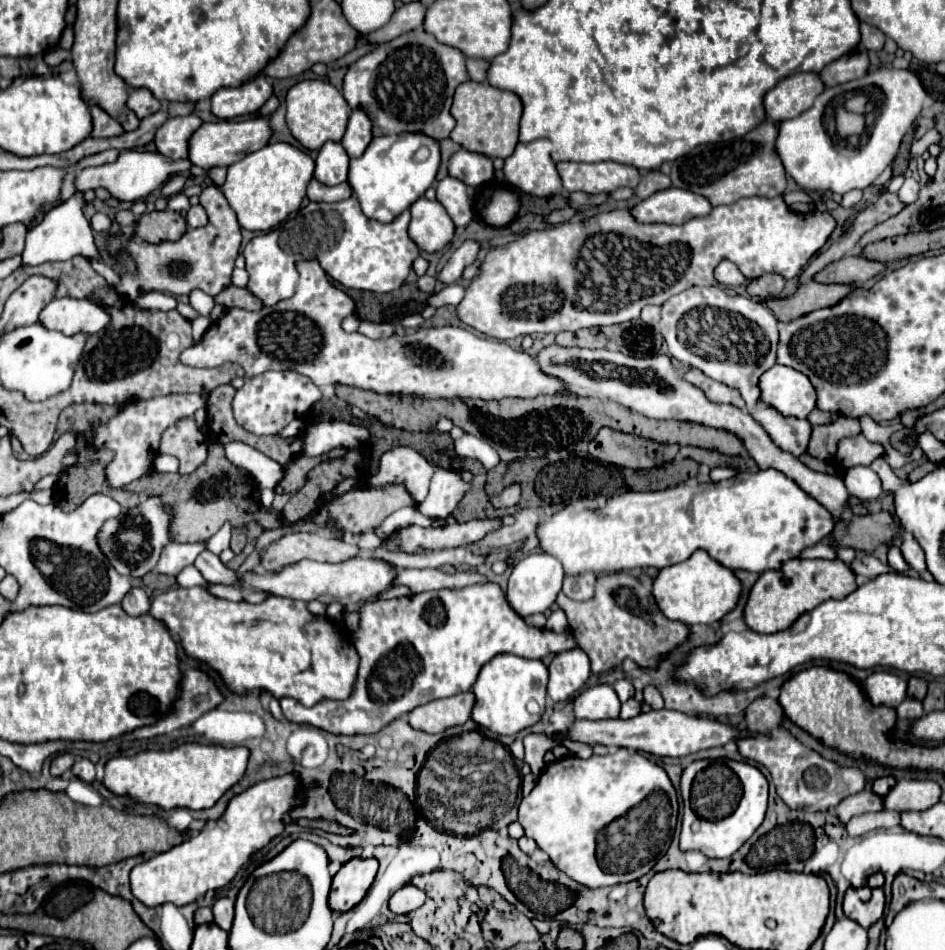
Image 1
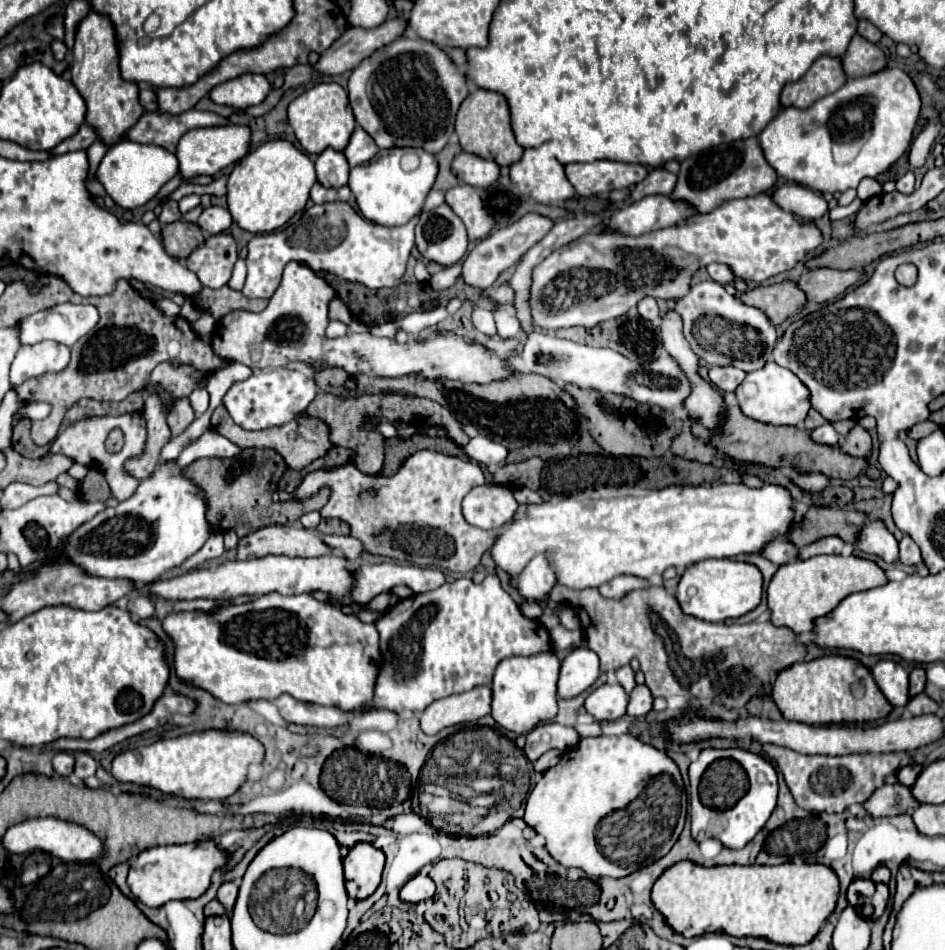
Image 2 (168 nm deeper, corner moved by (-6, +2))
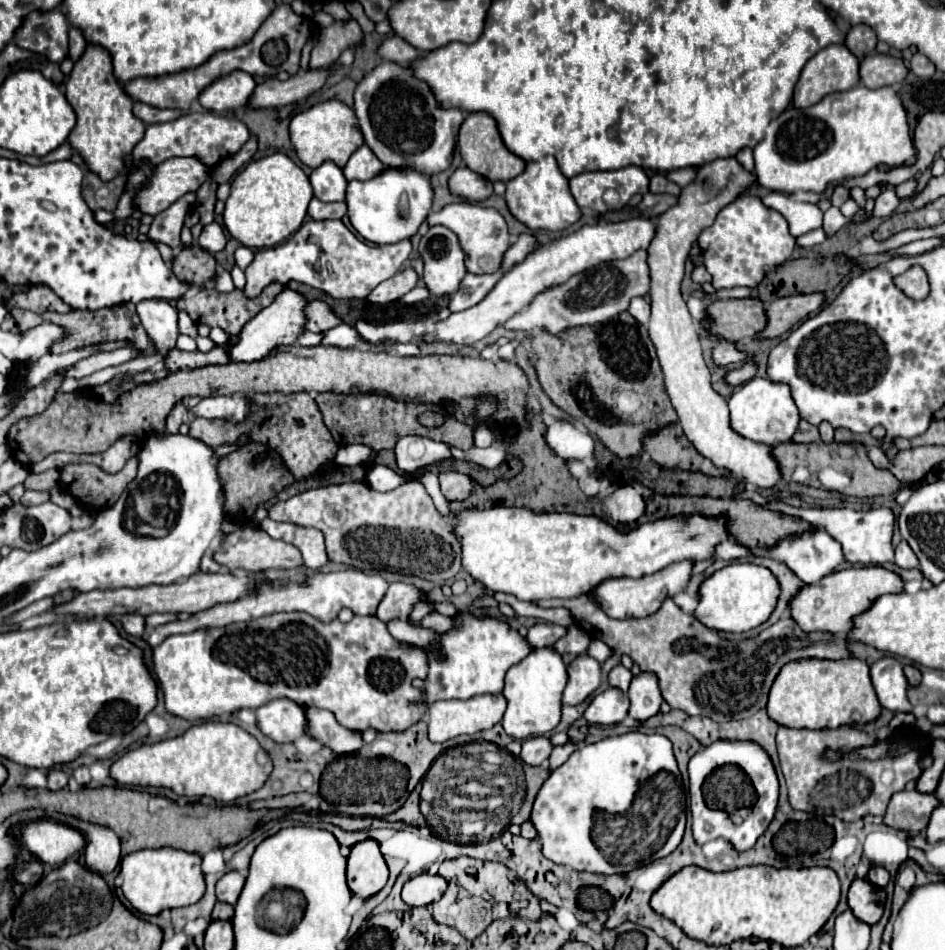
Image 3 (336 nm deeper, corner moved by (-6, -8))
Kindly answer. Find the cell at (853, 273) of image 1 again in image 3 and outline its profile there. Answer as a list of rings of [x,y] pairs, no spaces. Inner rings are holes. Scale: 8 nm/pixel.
[[[822,293],[814,295],[792,295],[786,299],[776,299],[766,305],[766,329],[758,333],[760,339],[774,339],[790,331],[794,325],[804,321],[810,313],[822,307]]]

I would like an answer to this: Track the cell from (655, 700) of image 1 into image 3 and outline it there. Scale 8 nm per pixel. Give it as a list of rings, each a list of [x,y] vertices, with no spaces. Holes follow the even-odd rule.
[[[586,595],[574,599],[546,599],[538,601],[538,607],[564,607],[572,613],[576,625],[590,637],[602,639],[614,649],[614,655],[602,665],[604,673],[620,663],[620,655],[630,655],[642,671],[654,671],[660,679],[664,701],[672,709],[680,709],[688,715],[710,717],[718,723],[732,719],[748,719],[756,711],[766,707],[768,691],[782,669],[782,665],[816,657],[816,659],[848,659],[850,637],[834,633],[806,633],[798,623],[786,615],[772,627],[764,629],[756,637],[728,641],[722,639],[714,629],[702,625],[694,615],[686,615],[672,599],[666,599],[660,611],[644,619],[610,619],[598,609]],[[696,621],[696,635],[694,635]]]

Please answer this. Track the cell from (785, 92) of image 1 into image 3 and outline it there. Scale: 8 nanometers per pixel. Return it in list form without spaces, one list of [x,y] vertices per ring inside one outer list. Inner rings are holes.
[[[828,45],[822,51],[818,51],[812,59],[808,59],[808,63],[804,65],[800,79],[794,87],[794,105],[798,109],[810,107],[814,103],[818,103],[822,97],[834,93],[834,91],[848,91],[850,87],[860,83],[860,61],[856,55],[850,53],[850,49],[846,45]]]

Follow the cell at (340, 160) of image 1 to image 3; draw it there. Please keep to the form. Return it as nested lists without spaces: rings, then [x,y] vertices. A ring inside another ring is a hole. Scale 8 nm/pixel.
[[[330,161],[322,163],[310,173],[310,183],[314,187],[314,197],[320,201],[344,201],[346,177],[342,169]]]

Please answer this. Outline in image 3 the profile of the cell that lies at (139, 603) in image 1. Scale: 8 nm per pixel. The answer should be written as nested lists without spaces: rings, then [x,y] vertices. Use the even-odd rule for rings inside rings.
[[[134,613],[122,615],[120,623],[122,623],[122,627],[124,627],[124,631],[128,635],[134,635],[134,637],[142,637],[144,635],[144,617],[142,615],[134,615]]]

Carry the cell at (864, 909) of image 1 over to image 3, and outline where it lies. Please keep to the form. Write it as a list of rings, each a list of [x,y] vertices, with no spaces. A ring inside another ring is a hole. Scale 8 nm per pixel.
[[[854,879],[848,891],[848,905],[852,913],[868,925],[874,925],[882,917],[886,893],[880,887],[874,887],[866,879]]]

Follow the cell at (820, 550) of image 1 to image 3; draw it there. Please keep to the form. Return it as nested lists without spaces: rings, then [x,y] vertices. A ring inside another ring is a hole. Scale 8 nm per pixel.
[[[728,539],[728,541],[722,541],[714,547],[714,555],[720,557],[720,559],[726,559],[726,561],[732,561],[732,559],[738,559],[738,557],[748,557],[750,553],[748,553],[746,547]]]

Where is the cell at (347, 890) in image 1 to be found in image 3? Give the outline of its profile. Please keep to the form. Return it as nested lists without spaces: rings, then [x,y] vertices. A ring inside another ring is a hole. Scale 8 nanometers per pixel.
[[[374,839],[360,841],[348,857],[348,887],[352,893],[368,899],[388,881],[388,867]]]

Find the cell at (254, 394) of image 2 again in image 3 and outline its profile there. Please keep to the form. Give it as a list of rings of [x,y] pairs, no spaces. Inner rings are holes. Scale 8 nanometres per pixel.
[[[244,395],[236,397],[206,397],[200,399],[196,407],[188,409],[194,417],[206,417],[206,419],[234,419],[234,423],[240,423],[250,413],[250,401]]]

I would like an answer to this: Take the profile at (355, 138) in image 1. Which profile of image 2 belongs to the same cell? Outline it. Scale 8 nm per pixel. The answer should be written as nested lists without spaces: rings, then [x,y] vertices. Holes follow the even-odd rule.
[[[356,125],[354,133],[350,137],[350,143],[344,149],[344,155],[346,155],[348,163],[352,167],[360,165],[360,163],[366,163],[374,157],[374,153],[378,153],[378,145],[374,143],[374,139],[360,125]]]

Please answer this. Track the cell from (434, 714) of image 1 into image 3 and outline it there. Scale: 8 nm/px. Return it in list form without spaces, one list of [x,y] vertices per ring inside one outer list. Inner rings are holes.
[[[502,693],[498,695],[474,695],[470,699],[448,699],[448,701],[436,701],[430,705],[430,713],[428,713],[428,735],[430,741],[434,743],[444,743],[448,739],[454,739],[458,735],[468,735],[468,733],[478,733],[484,729],[494,727],[496,723],[502,721],[504,711],[506,711],[506,699]]]

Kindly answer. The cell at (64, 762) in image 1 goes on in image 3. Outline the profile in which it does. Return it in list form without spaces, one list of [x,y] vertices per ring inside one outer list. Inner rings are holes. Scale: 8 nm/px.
[[[50,769],[48,771],[48,785],[46,787],[50,791],[60,791],[60,789],[66,787],[66,783],[68,783],[68,777],[66,777],[64,771],[60,771],[60,769]]]

